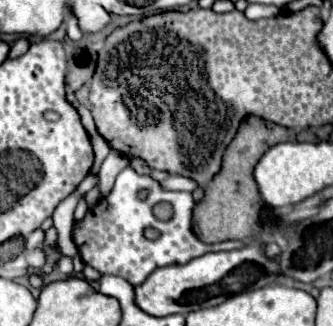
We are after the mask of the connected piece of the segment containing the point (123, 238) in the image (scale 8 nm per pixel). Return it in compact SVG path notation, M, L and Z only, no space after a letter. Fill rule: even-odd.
M126 167L118 173L112 191L102 197L94 207L88 207L86 215L82 221L76 221L72 227L72 241L78 247L78 253L82 257L82 261L90 267L94 267L96 271L100 271L102 275L120 275L122 279L128 279L128 283L132 283L134 287L140 285L154 269L158 267L166 267L166 265L178 265L178 263L188 263L200 255L206 255L208 251L232 251L232 249L240 249L244 247L242 241L224 241L224 243L214 243L214 245L206 245L202 243L194 231L192 231L192 207L194 207L194 199L192 193L188 191L166 191L160 187L160 183L152 177L146 175L138 175L132 167ZM140 189L148 189L148 197L142 201L138 199L138 191ZM160 201L168 201L174 207L174 217L170 221L158 221L152 213L152 207ZM144 229L156 229L160 231L160 237L156 241L150 241L144 237Z

